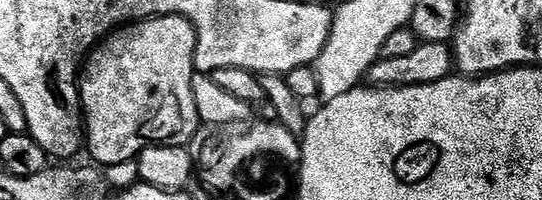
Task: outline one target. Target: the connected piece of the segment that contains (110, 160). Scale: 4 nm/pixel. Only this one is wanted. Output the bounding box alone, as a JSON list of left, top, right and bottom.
[80,17,200,165]

